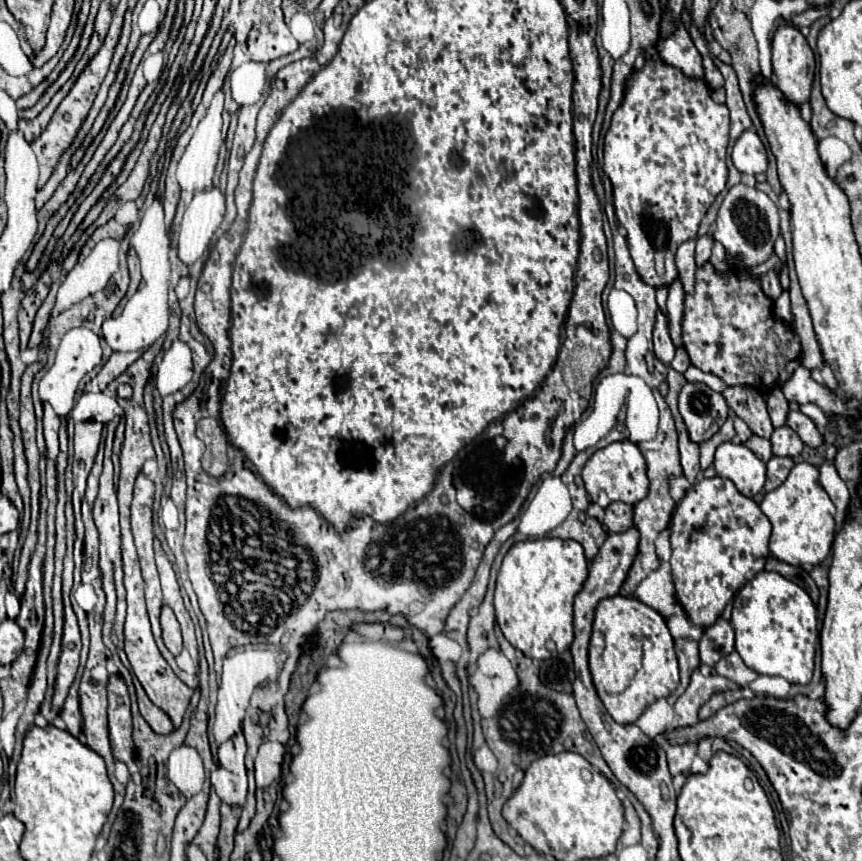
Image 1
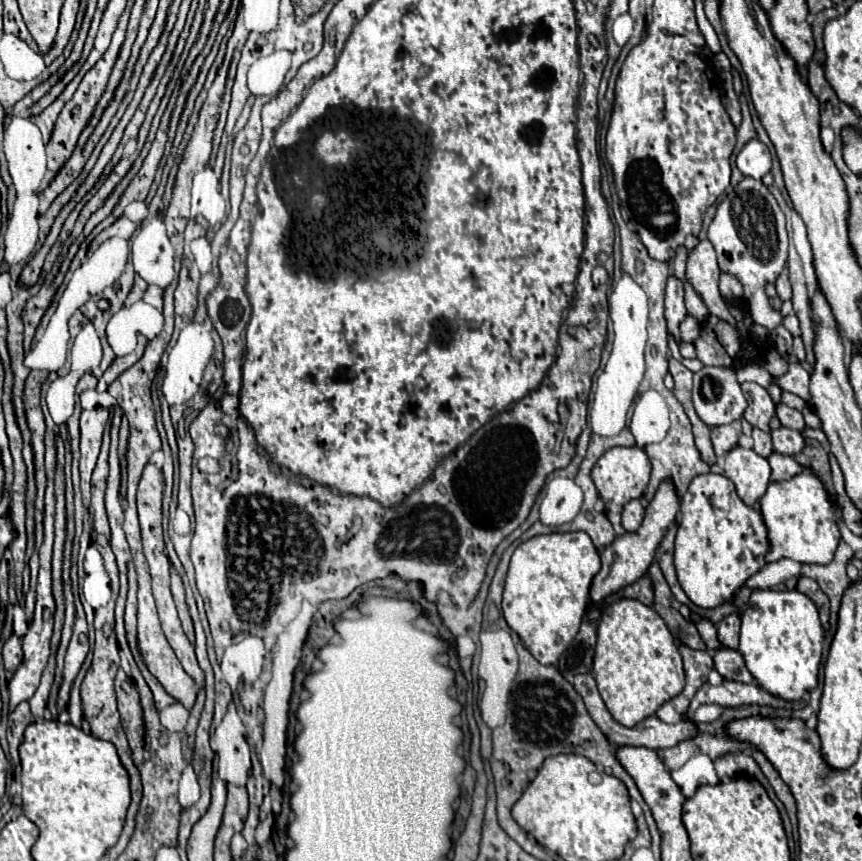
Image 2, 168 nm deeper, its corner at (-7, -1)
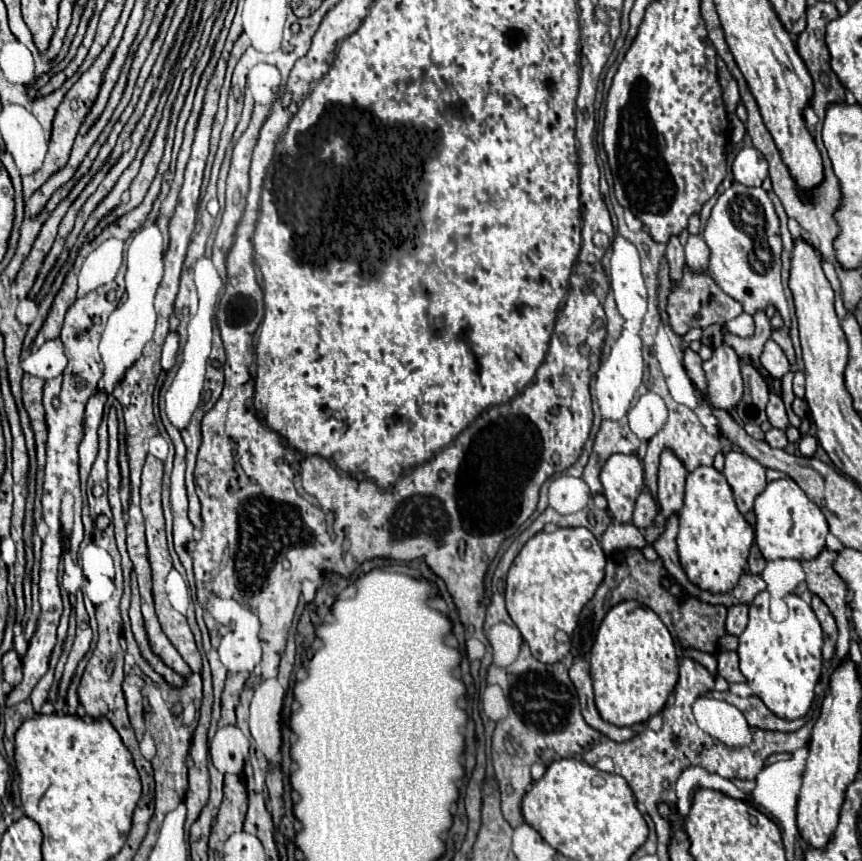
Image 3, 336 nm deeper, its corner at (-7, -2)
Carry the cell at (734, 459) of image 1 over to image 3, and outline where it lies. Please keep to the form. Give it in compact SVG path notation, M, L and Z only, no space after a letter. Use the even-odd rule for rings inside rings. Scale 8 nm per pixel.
M744 451L726 453L724 477L728 479L738 509L746 515L754 507L754 499L766 489L766 469Z

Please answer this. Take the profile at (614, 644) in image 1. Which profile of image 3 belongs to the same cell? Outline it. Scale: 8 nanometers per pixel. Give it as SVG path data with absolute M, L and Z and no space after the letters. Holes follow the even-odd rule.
M638 601L614 605L596 635L590 653L596 707L604 721L616 727L634 727L660 713L678 681L678 655L674 639L660 617Z

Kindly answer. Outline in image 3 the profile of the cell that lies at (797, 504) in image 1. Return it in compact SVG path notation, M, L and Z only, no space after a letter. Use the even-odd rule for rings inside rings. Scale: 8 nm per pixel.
M790 477L770 481L768 487L754 501L756 511L756 545L766 561L772 559L798 559L806 561L818 557L826 547L828 523L820 507Z

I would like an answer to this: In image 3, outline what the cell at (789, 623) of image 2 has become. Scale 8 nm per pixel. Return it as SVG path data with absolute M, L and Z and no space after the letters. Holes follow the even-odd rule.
M762 591L750 605L750 619L744 633L738 637L740 671L744 673L752 693L772 709L782 719L804 717L814 699L814 687L823 670L822 646L823 631L820 623L802 597L786 597L790 615L782 623L774 623L768 613L768 593Z

